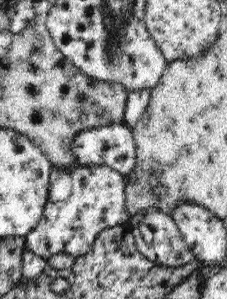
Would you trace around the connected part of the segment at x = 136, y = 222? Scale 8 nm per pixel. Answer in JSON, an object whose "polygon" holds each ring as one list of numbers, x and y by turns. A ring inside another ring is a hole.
{"polygon":[[149,210,148,214,137,214,130,226,138,251,158,267,183,267,194,259,171,216,159,210],[141,225,149,227,151,241,143,237,139,230]]}

